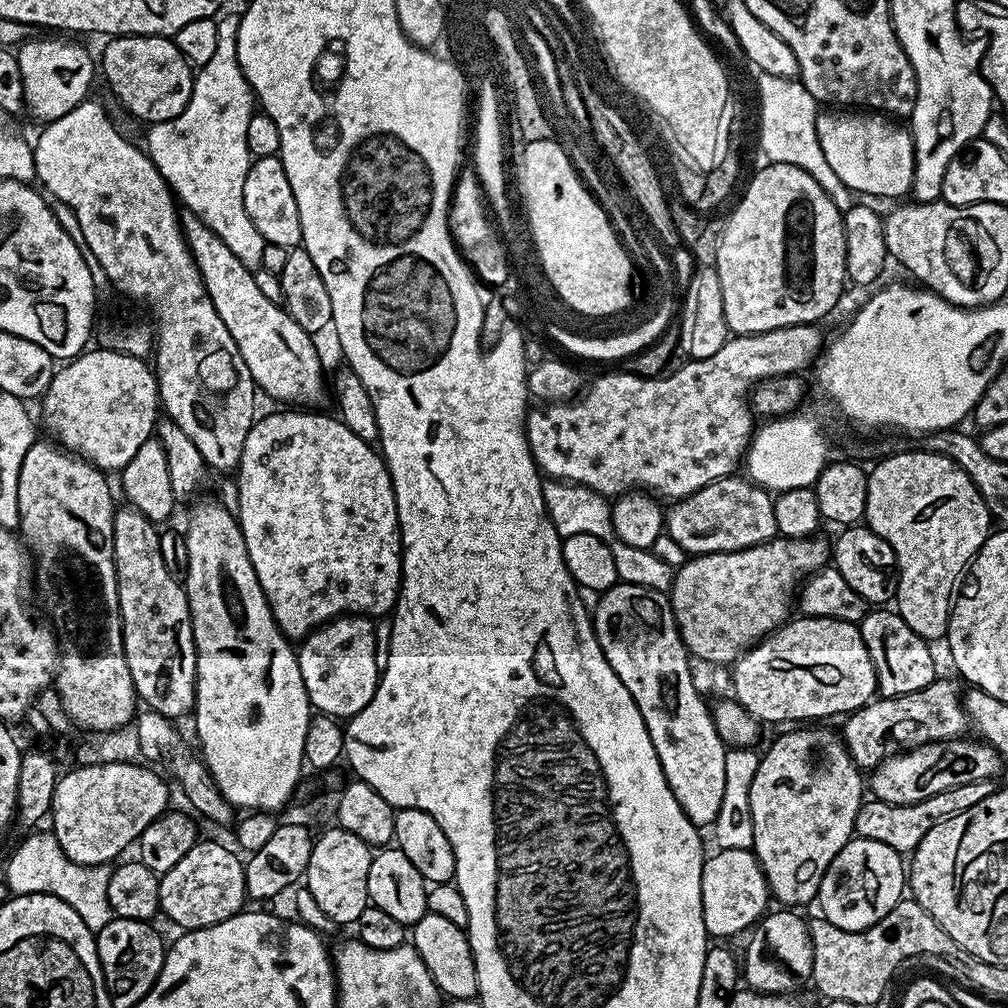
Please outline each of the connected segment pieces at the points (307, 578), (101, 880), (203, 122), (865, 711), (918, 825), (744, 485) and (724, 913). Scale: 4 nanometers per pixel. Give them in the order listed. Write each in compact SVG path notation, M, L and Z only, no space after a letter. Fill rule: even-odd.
M284 410L288 412L272 412L269 416L261 415L246 434L246 442L242 446L242 458L238 475L235 477L238 486L238 519L242 538L246 542L246 550L250 562L254 566L254 574L258 574L258 582L266 594L266 602L272 611L272 617L282 629L285 636L293 642L303 641L305 636L316 631L323 624L329 624L340 616L355 614L369 618L384 618L395 609L396 599L400 593L400 523L396 513L396 495L392 489L392 479L384 458L373 445L367 444L354 430L350 430L335 415L323 416L316 410Z
M52 830L40 831L29 831L25 835L28 837L13 850L12 857L9 858L8 865L4 868L4 880L8 883L9 893L12 896L50 894L62 898L62 902L66 902L66 906L70 906L70 910L74 910L74 914L78 914L78 918L82 918L82 922L86 922L86 926L92 933L100 932L102 926L106 926L106 922L114 919L110 910L110 898L106 898L106 890L110 887L112 868L107 864L79 865L78 862L71 861L60 848L58 838L55 837Z
M235 15L226 17L224 21L221 19L217 23L218 50L214 50L210 62L206 62L206 66L202 66L195 73L192 97L186 110L182 110L178 118L170 118L166 122L151 125L147 129L149 132L146 148L152 154L176 152L174 192L182 201L183 207L200 220L207 220L208 228L214 230L218 238L222 238L222 242L236 255L238 262L242 262L242 266L256 270L260 268L265 242L262 234L258 234L254 222L250 222L250 214L246 214L246 202L242 202L242 186L246 186L246 174L254 159L246 146L246 126L250 126L250 118L254 115L254 93L242 74L242 66L238 66L236 31L239 25L239 19Z
M935 679L922 690L901 696L876 698L851 713L843 721L842 739L858 767L861 770L871 770L879 766L887 756L895 756L897 752L908 752L930 742L963 737L964 728L969 727L969 722L961 693L956 693L954 684L951 679Z
M992 780L982 782L966 782L966 786L954 786L942 794L934 794L922 802L913 804L887 804L875 798L868 798L861 803L856 819L855 835L861 840L870 842L883 842L894 851L901 854L911 854L916 849L918 842L930 834L938 822L950 818L954 814L962 814L970 810L970 806L978 806L982 798L986 798L994 790Z
M740 474L710 482L684 500L675 501L669 508L666 534L692 556L746 550L750 546L770 544L778 536L773 493Z
M742 850L713 851L704 861L702 870L702 918L709 937L736 936L751 929L769 911L768 880L755 852Z

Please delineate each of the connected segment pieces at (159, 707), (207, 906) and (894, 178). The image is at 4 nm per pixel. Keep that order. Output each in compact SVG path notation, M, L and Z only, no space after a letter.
M131 506L117 507L114 522L114 566L118 582L120 621L124 627L124 653L130 666L130 678L136 687L136 695L144 700L151 711L169 718L184 716L193 711L196 702L196 647L192 633L192 615L188 596L179 579L172 577L164 552L160 549L160 532L150 518Z
M201 839L169 872L160 876L160 912L168 915L180 930L214 926L218 922L226 922L226 918L237 916L246 904L244 865L245 861L239 860L226 845L216 840Z
M824 110L817 115L816 133L818 134L818 142L822 146L822 154L826 154L826 162L830 162L830 170L834 170L834 174L838 174L838 178L842 178L842 182L850 189L853 194L862 195L864 198L872 198L868 196L904 196L907 197L912 190L914 182L914 146L912 145L912 133L907 127L899 128L895 119L889 118L887 115L871 110Z

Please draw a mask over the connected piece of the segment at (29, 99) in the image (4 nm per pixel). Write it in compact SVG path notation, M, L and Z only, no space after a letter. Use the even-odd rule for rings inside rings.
M29 38L19 45L18 55L22 70L24 103L29 109L36 108L45 121L56 120L62 114L74 110L82 101L89 99L92 75L98 68L91 56L80 44L59 44L56 40Z

